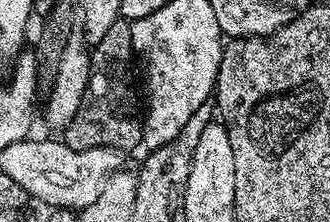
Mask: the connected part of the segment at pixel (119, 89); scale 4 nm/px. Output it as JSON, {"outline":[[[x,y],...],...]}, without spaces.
{"outline":[[[119,19],[112,22],[108,34],[104,34],[104,38],[100,38],[98,44],[93,45],[90,53],[90,77],[88,78],[88,86],[84,98],[80,102],[80,110],[76,110],[76,118],[64,130],[64,142],[72,150],[96,150],[97,148],[117,148],[119,150],[127,150],[126,148],[139,147],[142,144],[142,117],[144,115],[143,109],[140,107],[140,100],[138,104],[138,88],[134,85],[134,60],[136,64],[136,53],[132,46],[132,30],[130,29],[131,21]]]}

